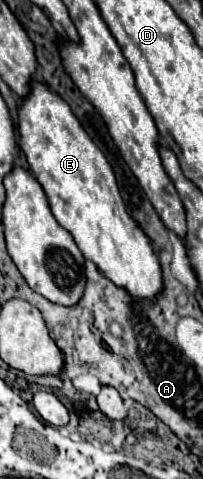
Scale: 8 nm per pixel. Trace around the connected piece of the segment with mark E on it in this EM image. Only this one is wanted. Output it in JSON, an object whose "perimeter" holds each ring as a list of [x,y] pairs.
{"perimeter":[[[34,83],[18,115],[18,143],[50,201],[56,221],[70,231],[82,255],[92,261],[106,279],[132,297],[154,301],[164,291],[158,255],[152,249],[150,237],[126,211],[110,163],[86,135],[68,103],[46,85]]]}

